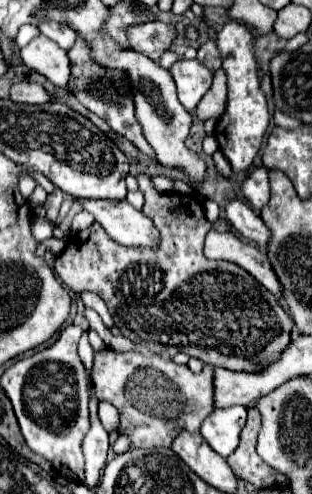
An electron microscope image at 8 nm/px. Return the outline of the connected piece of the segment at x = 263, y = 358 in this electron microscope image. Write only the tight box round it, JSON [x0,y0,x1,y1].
[55,174,295,372]

